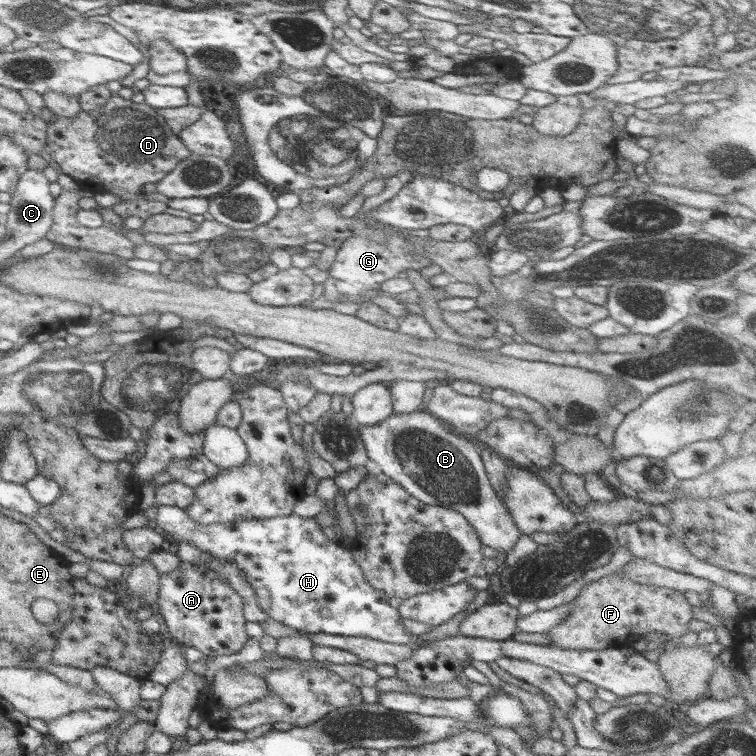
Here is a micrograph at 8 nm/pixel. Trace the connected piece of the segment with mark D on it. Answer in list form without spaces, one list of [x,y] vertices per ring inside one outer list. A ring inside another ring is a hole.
[[[117,95],[110,96],[104,106],[93,111],[79,112],[74,118],[58,118],[52,116],[46,123],[46,142],[43,155],[55,162],[61,168],[61,173],[72,178],[81,188],[88,188],[92,192],[110,192],[119,198],[119,204],[111,207],[113,213],[121,217],[121,221],[129,216],[135,216],[145,221],[151,216],[164,213],[166,206],[161,202],[147,200],[141,191],[141,186],[147,182],[157,182],[181,160],[190,156],[187,148],[178,140],[177,136],[166,126],[156,110],[144,103],[134,104],[131,100],[123,100]]]

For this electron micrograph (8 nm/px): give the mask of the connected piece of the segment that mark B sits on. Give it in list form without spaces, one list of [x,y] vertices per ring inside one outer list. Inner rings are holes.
[[[423,408],[415,412],[392,413],[373,426],[357,425],[359,439],[365,446],[365,454],[379,470],[397,483],[407,494],[425,505],[449,507],[457,511],[475,529],[481,545],[497,552],[509,553],[519,538],[519,530],[496,495],[485,474],[481,460],[481,446],[469,437],[456,433],[443,421],[427,413]]]

